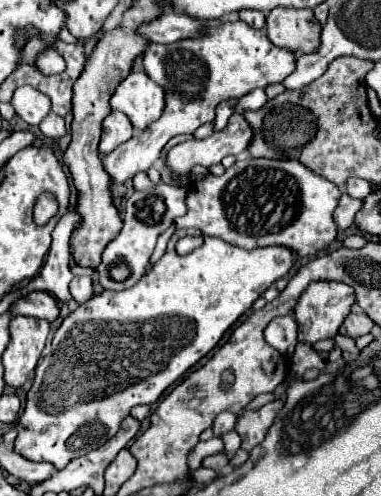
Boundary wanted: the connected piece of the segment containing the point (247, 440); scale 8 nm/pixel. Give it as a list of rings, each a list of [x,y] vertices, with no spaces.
[[[275,399],[256,411],[241,411],[238,414],[236,432],[242,436],[242,450],[250,452],[266,438],[266,432],[270,430],[270,424],[274,424],[274,416],[280,412],[282,404],[282,400]]]

